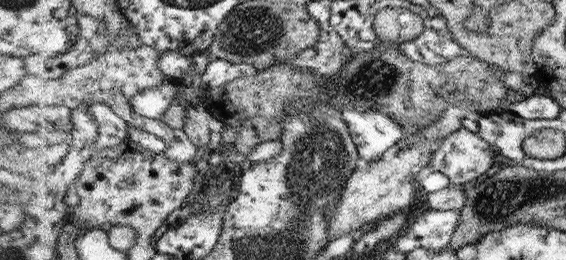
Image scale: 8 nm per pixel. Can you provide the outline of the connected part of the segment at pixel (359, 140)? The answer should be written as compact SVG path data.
M344 110L340 115L364 160L378 160L402 138L401 124L389 114L377 110Z

